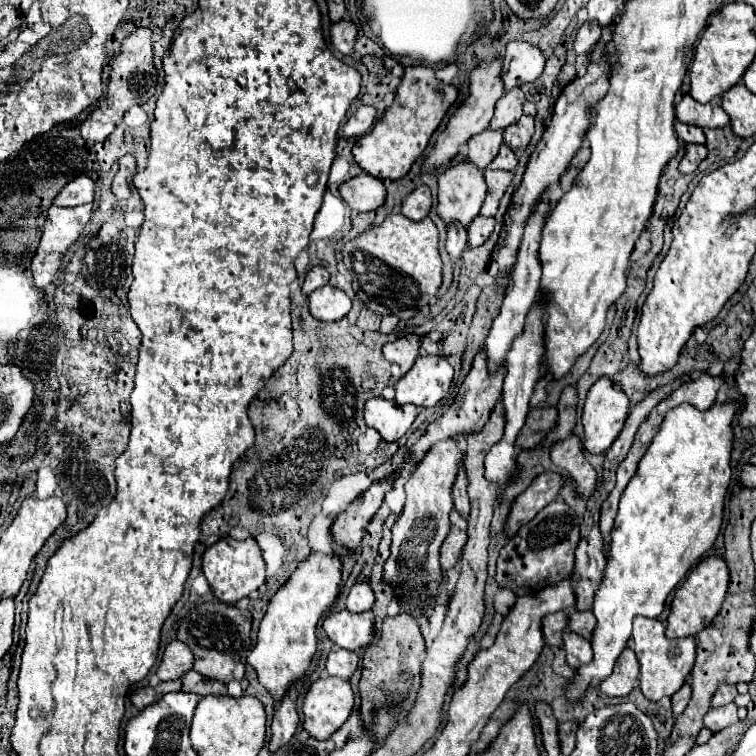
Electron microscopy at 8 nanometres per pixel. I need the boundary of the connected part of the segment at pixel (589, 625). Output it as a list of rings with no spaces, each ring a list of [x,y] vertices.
[[[569,612],[569,630],[577,632],[579,636],[585,636],[587,640],[593,638],[593,628],[597,626],[597,620],[593,612]]]

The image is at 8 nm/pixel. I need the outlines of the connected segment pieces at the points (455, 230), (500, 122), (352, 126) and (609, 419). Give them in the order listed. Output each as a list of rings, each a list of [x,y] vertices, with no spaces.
[[[451,224],[447,226],[447,244],[445,244],[445,250],[447,254],[453,258],[453,260],[461,260],[463,256],[463,250],[467,246],[467,230],[461,228],[459,224]]]
[[[513,88],[511,92],[503,94],[495,106],[495,116],[491,120],[491,128],[505,130],[509,124],[517,122],[521,118],[523,104],[525,104],[525,98],[523,98],[521,88]]]
[[[359,106],[357,112],[347,118],[345,126],[343,126],[343,136],[349,138],[359,138],[363,134],[367,134],[371,130],[371,124],[375,120],[375,108],[373,106]]]
[[[601,376],[589,390],[585,406],[583,406],[583,426],[585,426],[585,450],[591,454],[603,454],[611,448],[611,444],[617,440],[619,432],[625,426],[625,420],[629,416],[629,398],[621,388],[615,386],[615,382],[607,376]]]

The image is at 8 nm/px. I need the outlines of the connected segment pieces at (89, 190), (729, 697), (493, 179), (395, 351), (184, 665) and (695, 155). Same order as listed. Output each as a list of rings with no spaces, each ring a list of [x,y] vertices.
[[[77,176],[71,180],[53,200],[55,206],[81,206],[89,204],[95,198],[95,180],[89,176]]]
[[[721,684],[719,690],[715,692],[713,700],[711,700],[711,706],[717,708],[717,706],[725,706],[729,702],[733,702],[737,696],[737,688],[735,686],[729,686],[729,684]]]
[[[485,170],[485,180],[487,180],[487,198],[483,202],[483,208],[481,208],[481,214],[483,216],[495,216],[497,214],[497,206],[499,206],[499,200],[503,196],[503,192],[507,190],[507,186],[511,184],[513,176],[511,172],[505,172],[505,170]]]
[[[409,334],[405,338],[397,338],[395,342],[389,342],[383,346],[383,356],[389,362],[395,362],[401,366],[403,372],[411,370],[411,366],[415,364],[417,356],[419,356],[419,346],[421,340],[417,334]]]
[[[173,640],[165,648],[163,662],[157,670],[157,676],[159,680],[179,680],[191,668],[193,668],[193,652],[183,642]]]
[[[687,144],[685,146],[685,156],[679,164],[679,172],[681,174],[691,174],[697,170],[697,166],[701,164],[701,160],[707,156],[707,148],[703,144]]]

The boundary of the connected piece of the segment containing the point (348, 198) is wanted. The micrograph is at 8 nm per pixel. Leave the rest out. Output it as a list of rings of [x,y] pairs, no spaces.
[[[363,172],[343,182],[339,186],[339,194],[355,212],[371,212],[383,206],[387,188],[379,178]]]

